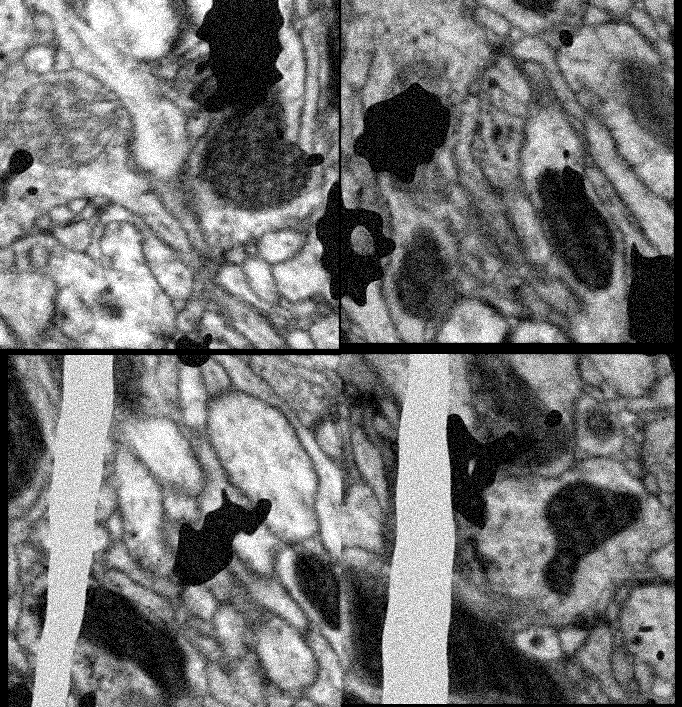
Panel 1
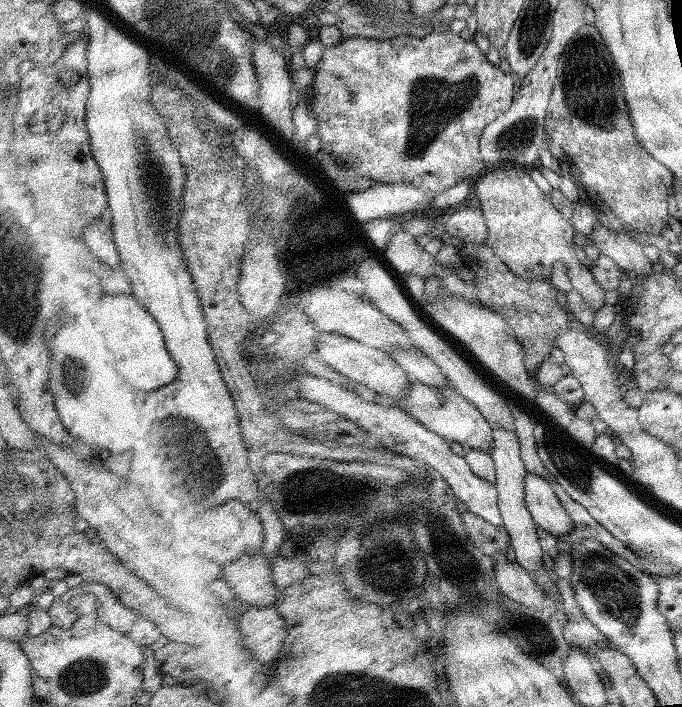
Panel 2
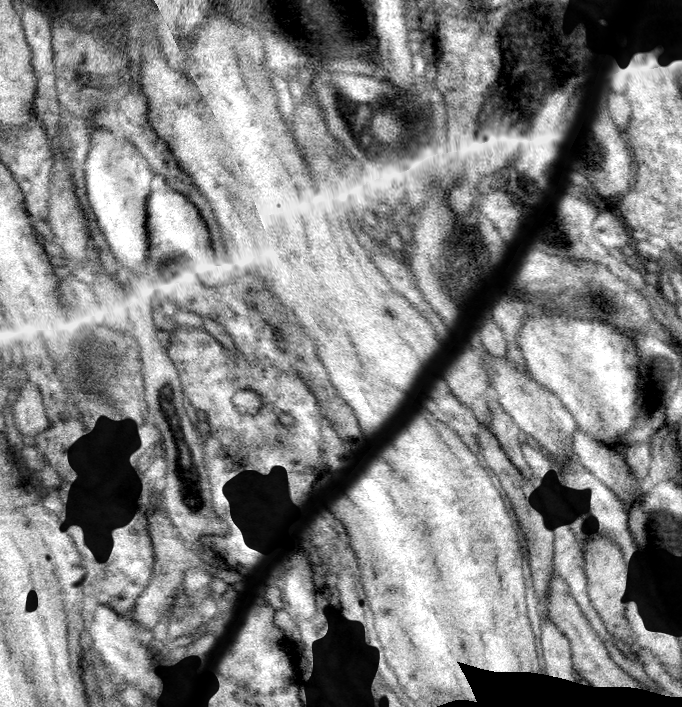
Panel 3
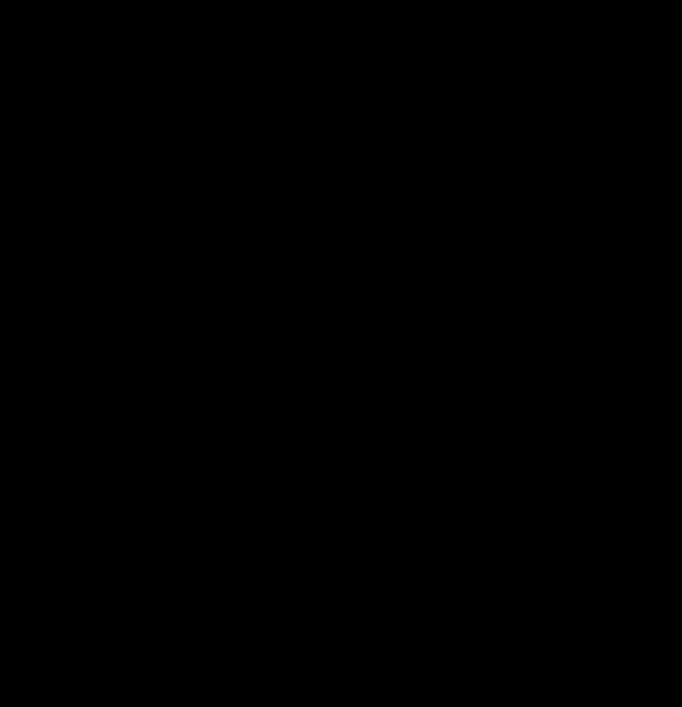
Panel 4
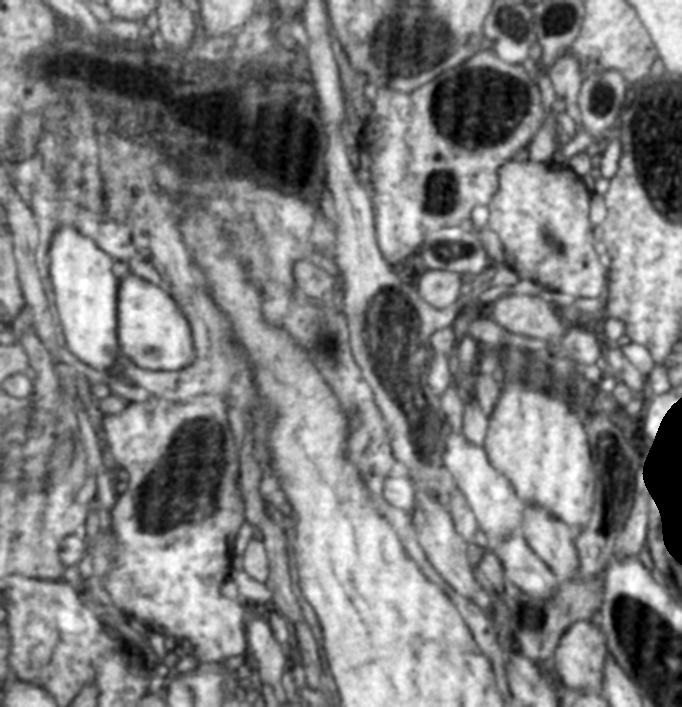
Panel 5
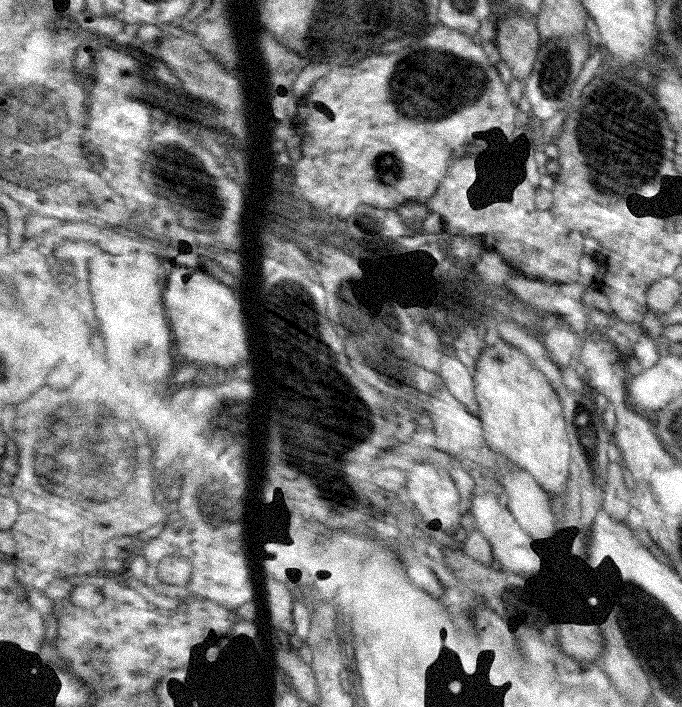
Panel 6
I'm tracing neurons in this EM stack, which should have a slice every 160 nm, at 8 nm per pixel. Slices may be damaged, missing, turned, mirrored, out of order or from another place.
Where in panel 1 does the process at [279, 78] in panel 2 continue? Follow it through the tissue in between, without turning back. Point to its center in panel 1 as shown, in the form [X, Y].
[369, 459]

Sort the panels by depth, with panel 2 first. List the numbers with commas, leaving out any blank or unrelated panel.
2, 1, 6, 5, 3

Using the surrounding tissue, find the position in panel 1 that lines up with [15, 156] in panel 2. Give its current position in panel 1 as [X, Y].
[453, 183]

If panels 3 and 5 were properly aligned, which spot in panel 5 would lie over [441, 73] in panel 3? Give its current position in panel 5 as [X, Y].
[379, 167]

